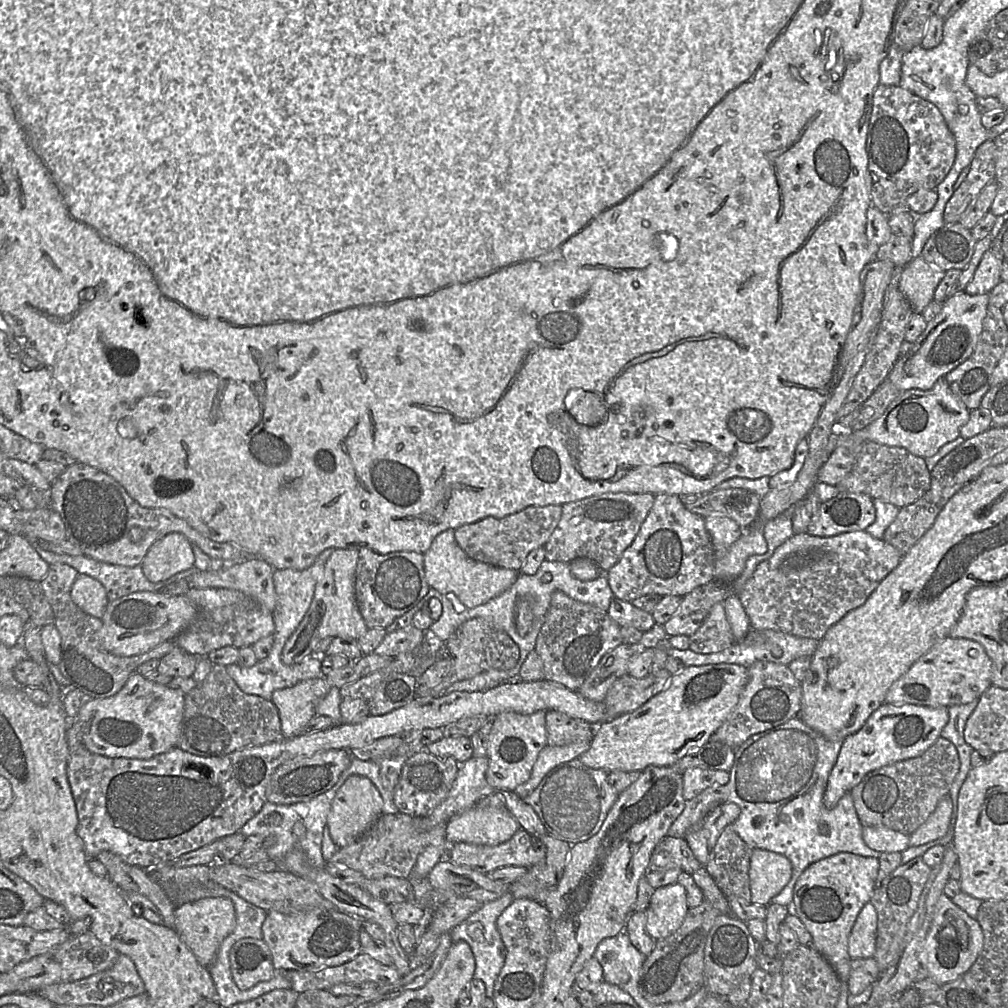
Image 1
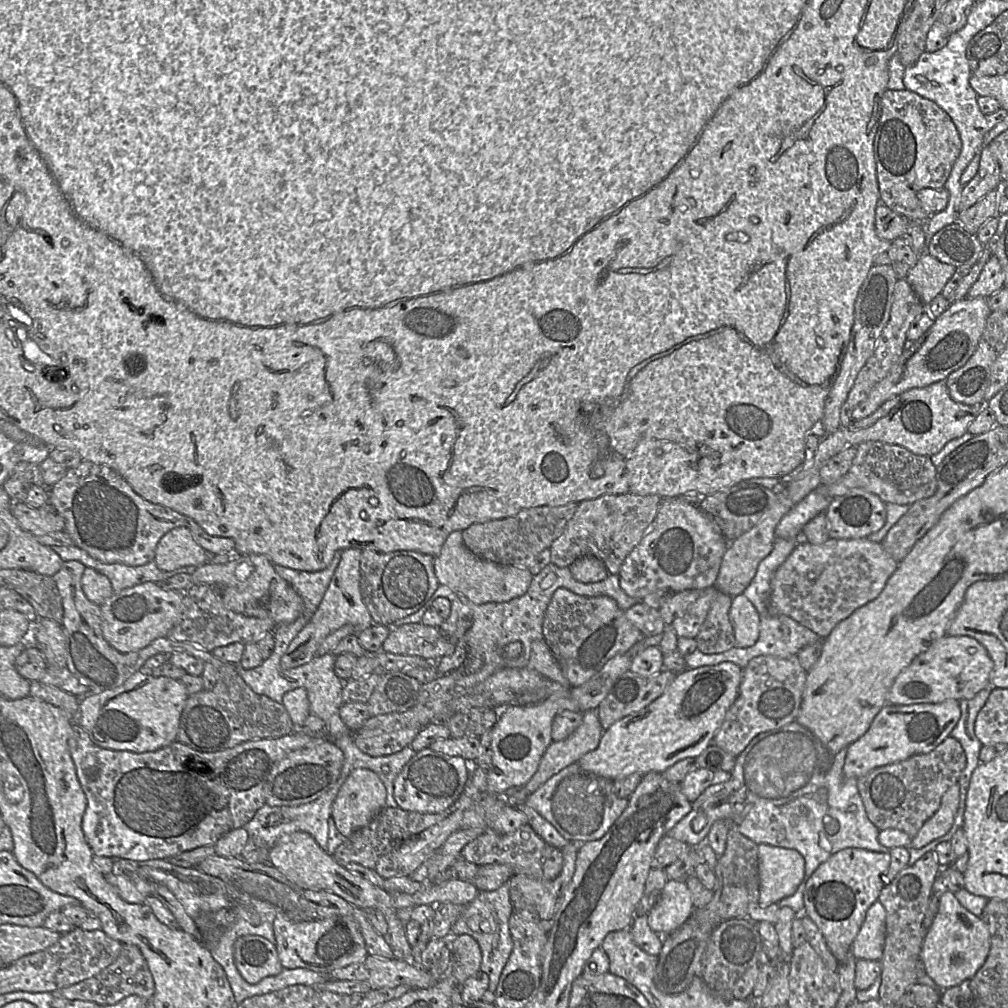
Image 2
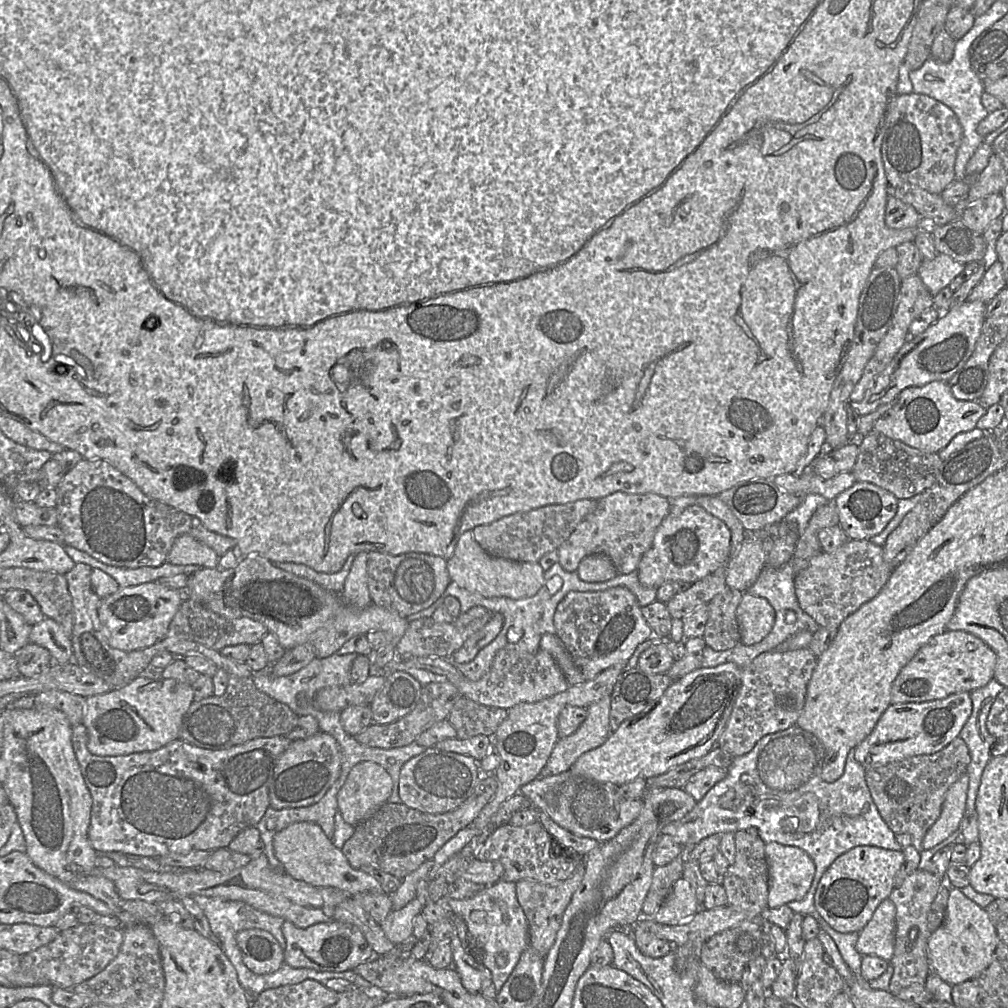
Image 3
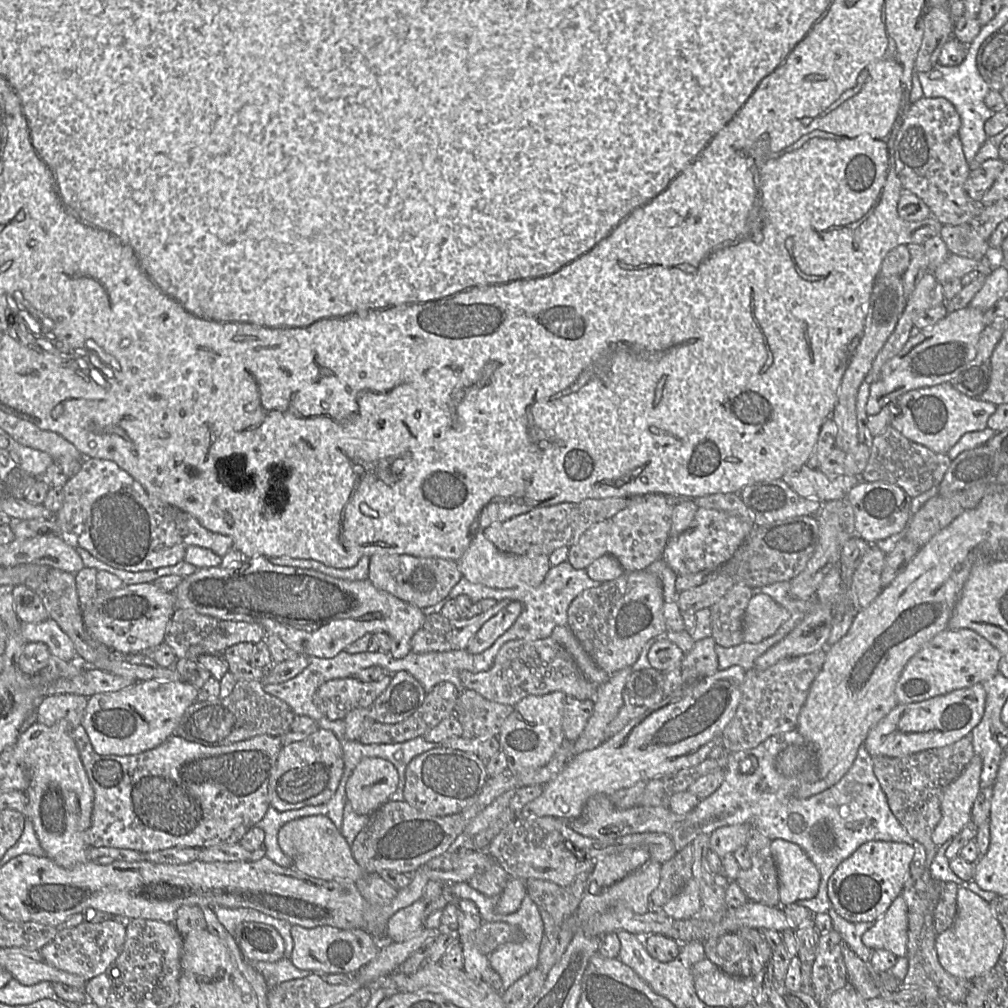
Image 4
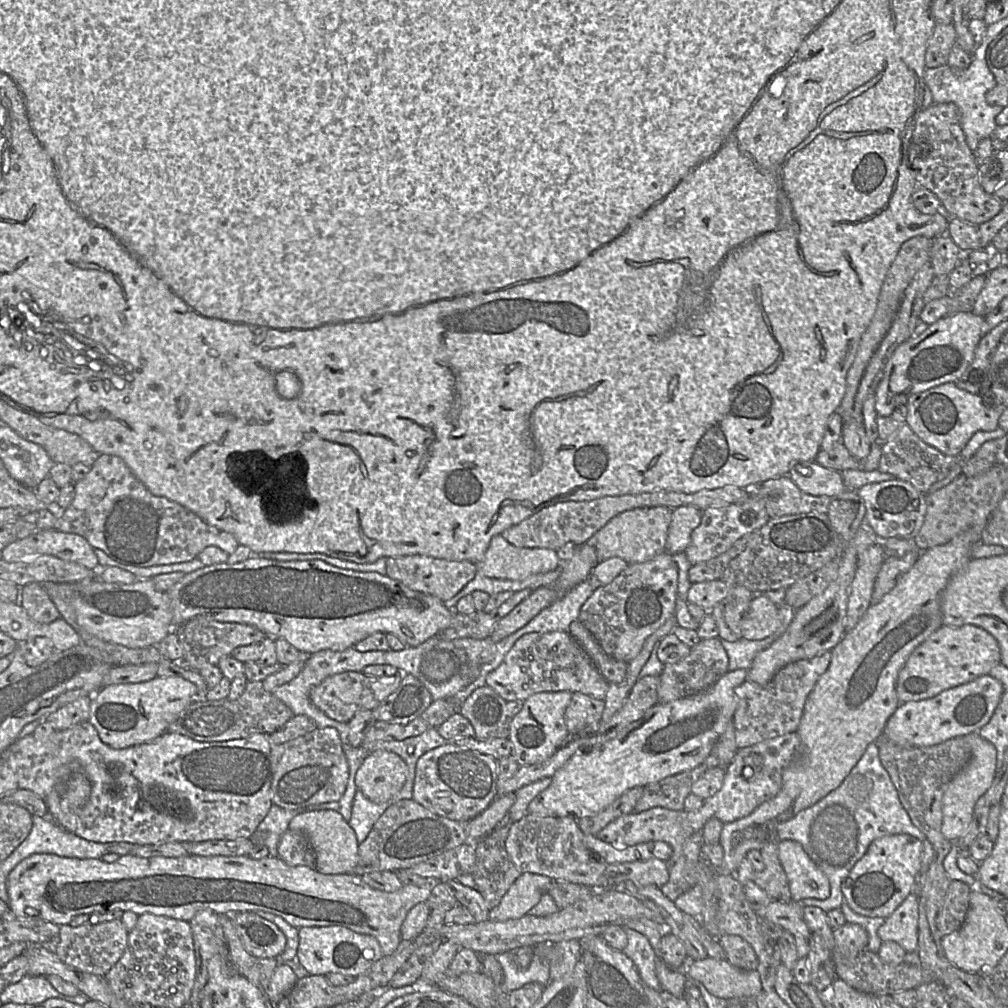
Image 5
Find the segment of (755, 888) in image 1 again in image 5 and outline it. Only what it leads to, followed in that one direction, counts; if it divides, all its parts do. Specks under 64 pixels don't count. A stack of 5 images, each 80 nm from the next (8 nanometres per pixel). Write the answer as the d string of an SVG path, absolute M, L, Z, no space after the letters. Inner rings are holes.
M791 840L779 841L778 859L787 875L791 901L806 898L827 899L830 883L826 875L815 865L801 844Z

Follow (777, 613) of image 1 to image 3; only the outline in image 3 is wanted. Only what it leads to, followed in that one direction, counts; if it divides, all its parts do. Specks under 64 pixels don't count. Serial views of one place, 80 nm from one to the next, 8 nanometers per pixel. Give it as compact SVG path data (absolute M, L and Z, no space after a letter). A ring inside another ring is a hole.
M850 539L835 552L821 551L811 558L807 567L794 577L795 594L801 609L813 618L821 628L838 628L849 615L879 594L892 571L884 559L883 547L873 543L870 539Z

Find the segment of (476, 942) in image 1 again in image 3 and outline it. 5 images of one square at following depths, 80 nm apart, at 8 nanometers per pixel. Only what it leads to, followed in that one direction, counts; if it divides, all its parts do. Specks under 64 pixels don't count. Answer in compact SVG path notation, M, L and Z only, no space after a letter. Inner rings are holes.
M501 879L493 885L484 887L470 898L446 898L445 904L449 914L462 918L467 923L470 934L480 943L484 951L483 965L491 971L491 979L498 992L517 965L522 953L530 946L529 924L516 898L515 883ZM474 911L484 911L485 921L479 924L472 922L470 913Z

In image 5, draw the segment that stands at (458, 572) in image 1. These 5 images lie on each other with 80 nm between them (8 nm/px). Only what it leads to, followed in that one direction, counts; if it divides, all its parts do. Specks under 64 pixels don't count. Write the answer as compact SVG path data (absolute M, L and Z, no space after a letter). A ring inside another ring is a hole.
M497 535L492 538L483 559L476 565L480 575L516 581L553 571L560 566L560 560L556 550L516 547Z

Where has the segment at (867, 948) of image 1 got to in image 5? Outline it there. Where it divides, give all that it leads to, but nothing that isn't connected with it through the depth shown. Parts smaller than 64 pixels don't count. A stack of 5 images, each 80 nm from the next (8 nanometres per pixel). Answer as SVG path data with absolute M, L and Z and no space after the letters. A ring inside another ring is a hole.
M911 893L877 931L882 942L894 941L907 953L918 947L919 895Z

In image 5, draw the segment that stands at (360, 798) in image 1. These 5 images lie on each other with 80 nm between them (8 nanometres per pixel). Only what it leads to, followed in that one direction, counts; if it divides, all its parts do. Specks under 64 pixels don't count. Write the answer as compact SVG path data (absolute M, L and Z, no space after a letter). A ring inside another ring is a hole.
M376 750L362 762L355 775L357 790L374 803L393 798L407 778L407 765L397 754Z

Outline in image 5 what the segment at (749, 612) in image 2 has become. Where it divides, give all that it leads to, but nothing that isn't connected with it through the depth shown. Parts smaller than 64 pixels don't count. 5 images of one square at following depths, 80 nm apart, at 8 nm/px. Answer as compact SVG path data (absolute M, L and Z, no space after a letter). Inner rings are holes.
M765 596L751 601L741 620L742 638L762 640L771 636L780 625L777 606Z

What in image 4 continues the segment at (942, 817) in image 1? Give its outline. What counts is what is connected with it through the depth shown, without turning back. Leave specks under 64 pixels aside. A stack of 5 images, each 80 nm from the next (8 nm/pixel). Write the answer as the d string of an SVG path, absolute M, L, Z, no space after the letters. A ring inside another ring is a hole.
M975 754L961 775L945 789L941 820L932 833L936 846L952 840L971 821L972 808L980 793L982 765L981 757Z

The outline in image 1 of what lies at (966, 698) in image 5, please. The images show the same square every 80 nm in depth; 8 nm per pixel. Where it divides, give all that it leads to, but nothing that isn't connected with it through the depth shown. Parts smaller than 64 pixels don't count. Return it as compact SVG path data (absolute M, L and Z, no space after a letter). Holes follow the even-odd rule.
M882 704L856 733L846 737L828 778L823 804L832 809L868 773L883 766L921 756L940 737L949 720L948 708L913 704Z

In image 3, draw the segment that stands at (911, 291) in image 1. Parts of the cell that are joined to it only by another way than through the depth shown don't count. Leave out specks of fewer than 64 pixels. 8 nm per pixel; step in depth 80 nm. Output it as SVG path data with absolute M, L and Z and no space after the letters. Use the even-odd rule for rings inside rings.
M938 254L932 260L923 260L917 275L929 292L935 296L964 270L965 265L947 255Z

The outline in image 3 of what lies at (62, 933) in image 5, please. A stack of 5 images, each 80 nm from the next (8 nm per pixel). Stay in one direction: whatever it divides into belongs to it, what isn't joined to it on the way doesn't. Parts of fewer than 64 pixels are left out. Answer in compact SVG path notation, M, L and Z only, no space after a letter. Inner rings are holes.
M77 924L59 931L49 944L23 954L14 973L14 987L49 985L54 988L70 988L103 971L118 955L124 938L124 930L94 924Z

